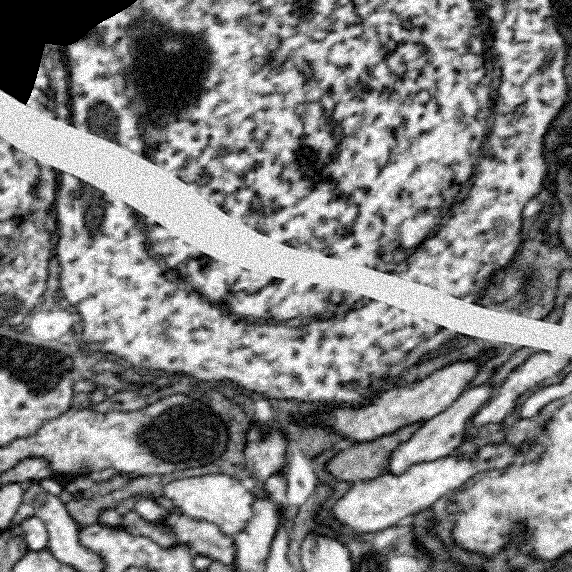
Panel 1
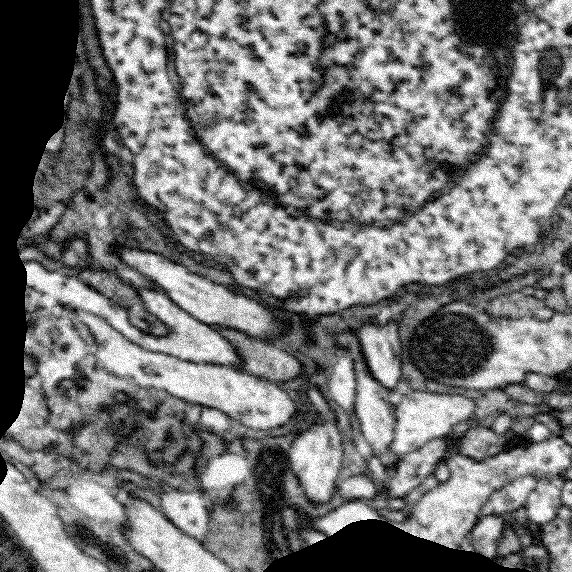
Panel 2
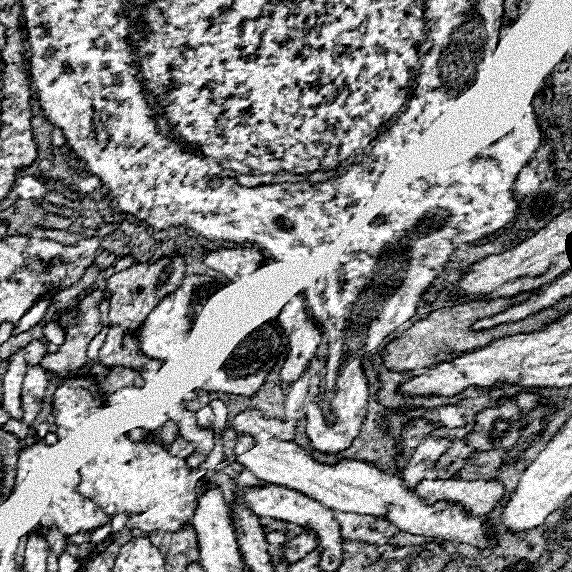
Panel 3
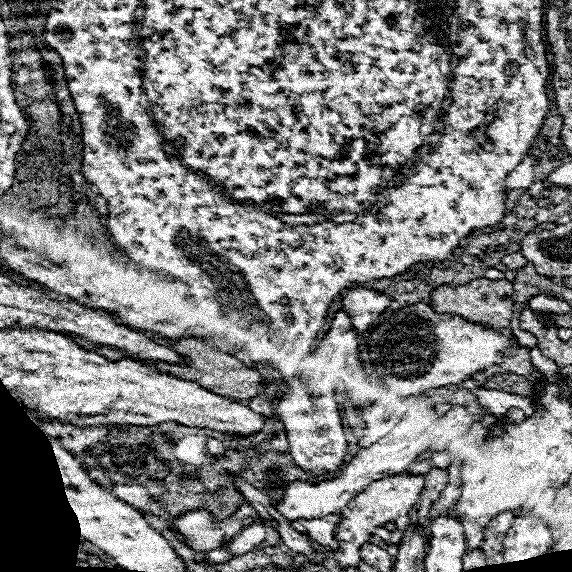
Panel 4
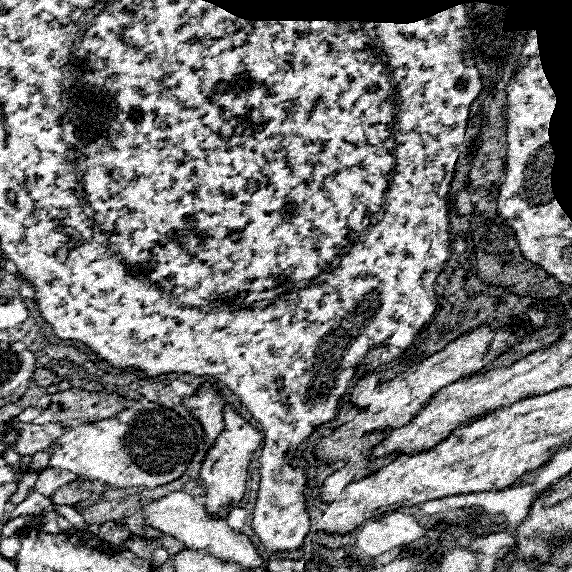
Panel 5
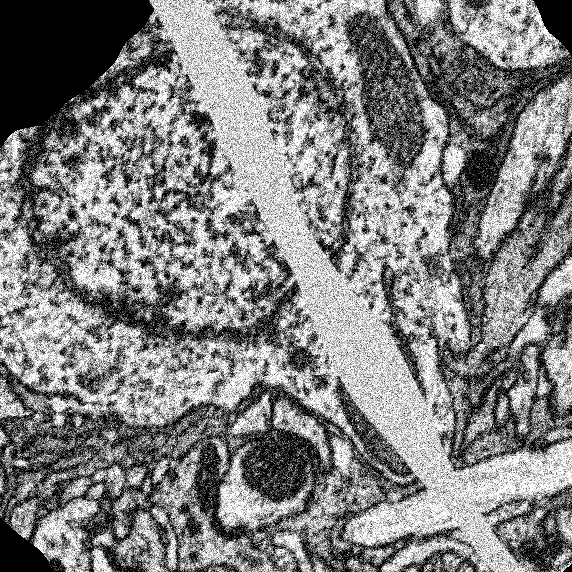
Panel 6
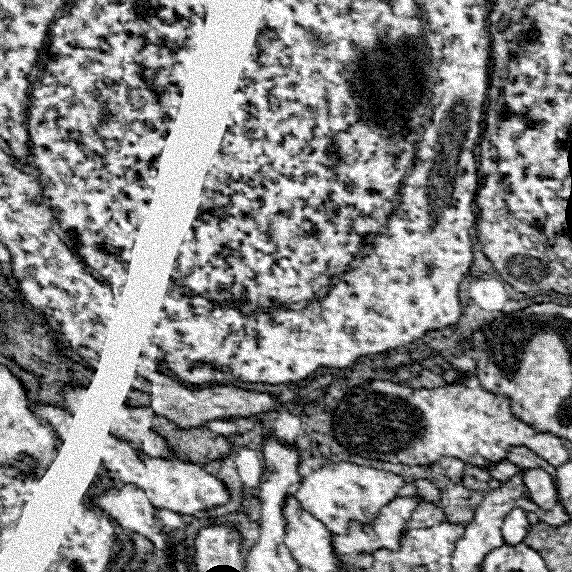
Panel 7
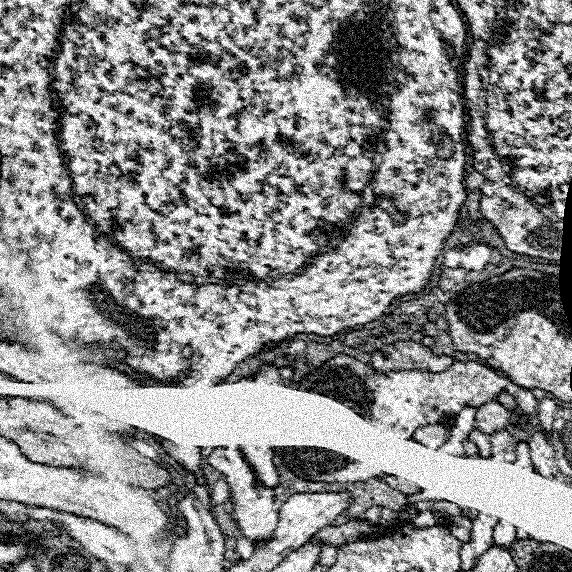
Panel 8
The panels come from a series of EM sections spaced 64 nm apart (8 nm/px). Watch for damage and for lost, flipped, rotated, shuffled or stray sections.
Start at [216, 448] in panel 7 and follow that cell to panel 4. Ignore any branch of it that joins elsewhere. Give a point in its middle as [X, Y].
[220, 373]

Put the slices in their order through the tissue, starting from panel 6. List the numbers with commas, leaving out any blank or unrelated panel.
6, 3, 4, 5, 8, 2, 1, 7

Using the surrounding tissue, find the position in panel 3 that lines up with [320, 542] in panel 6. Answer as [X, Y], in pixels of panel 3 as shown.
[241, 427]

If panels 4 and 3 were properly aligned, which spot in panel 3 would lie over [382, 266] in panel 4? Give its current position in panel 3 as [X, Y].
[215, 231]

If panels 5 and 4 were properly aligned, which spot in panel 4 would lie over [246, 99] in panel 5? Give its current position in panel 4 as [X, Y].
[280, 18]

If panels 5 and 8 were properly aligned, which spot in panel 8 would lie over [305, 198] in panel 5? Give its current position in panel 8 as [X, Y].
[154, 176]

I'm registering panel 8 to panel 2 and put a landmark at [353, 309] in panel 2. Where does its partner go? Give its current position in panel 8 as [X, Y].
[245, 366]

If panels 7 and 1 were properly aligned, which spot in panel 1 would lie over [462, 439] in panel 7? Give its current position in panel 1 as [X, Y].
[89, 457]

